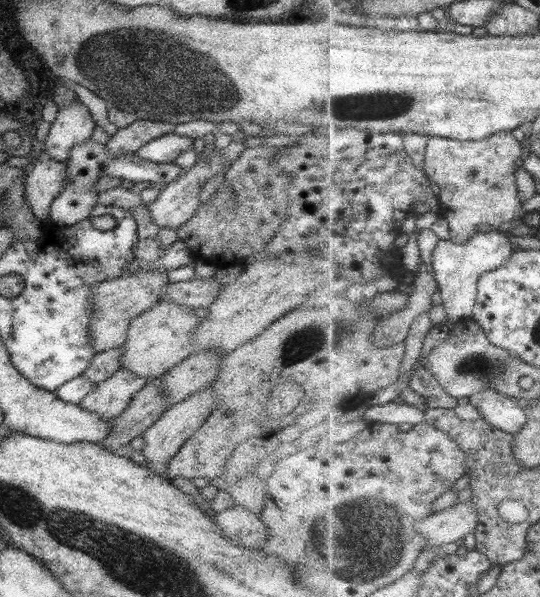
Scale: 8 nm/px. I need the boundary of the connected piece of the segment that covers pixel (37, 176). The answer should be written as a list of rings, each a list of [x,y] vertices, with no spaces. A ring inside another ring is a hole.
[[[42,151],[34,161],[34,168],[29,170],[24,179],[26,202],[41,220],[48,219],[51,203],[66,187],[64,179],[68,179],[66,162],[54,160]]]

